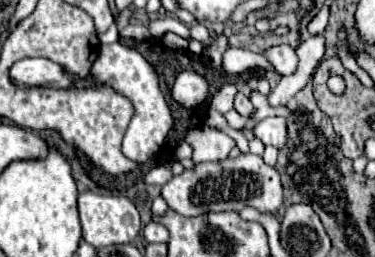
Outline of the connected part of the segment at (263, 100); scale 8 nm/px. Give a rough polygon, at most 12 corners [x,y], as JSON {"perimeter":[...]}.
{"perimeter":[[251,91],[250,100],[256,111],[244,124],[252,130],[266,116],[290,116],[286,106],[272,108],[268,98]]}

